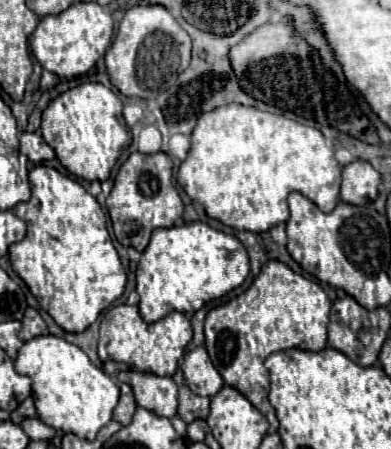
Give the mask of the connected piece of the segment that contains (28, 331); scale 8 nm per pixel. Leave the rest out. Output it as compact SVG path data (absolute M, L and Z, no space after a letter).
M27 308L25 310L25 316L23 316L23 328L21 328L21 332L19 332L19 338L23 340L23 342L29 342L29 340L33 340L33 338L37 338L37 336L43 336L43 334L47 334L47 326L45 326L45 322L43 322L43 318L39 316L39 312L37 310L33 310L33 308Z

